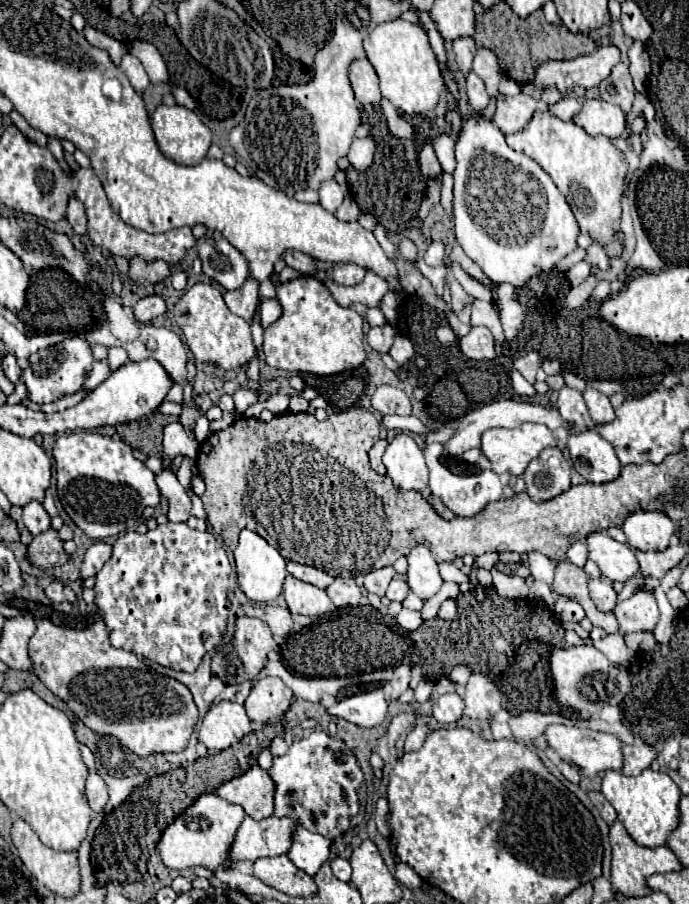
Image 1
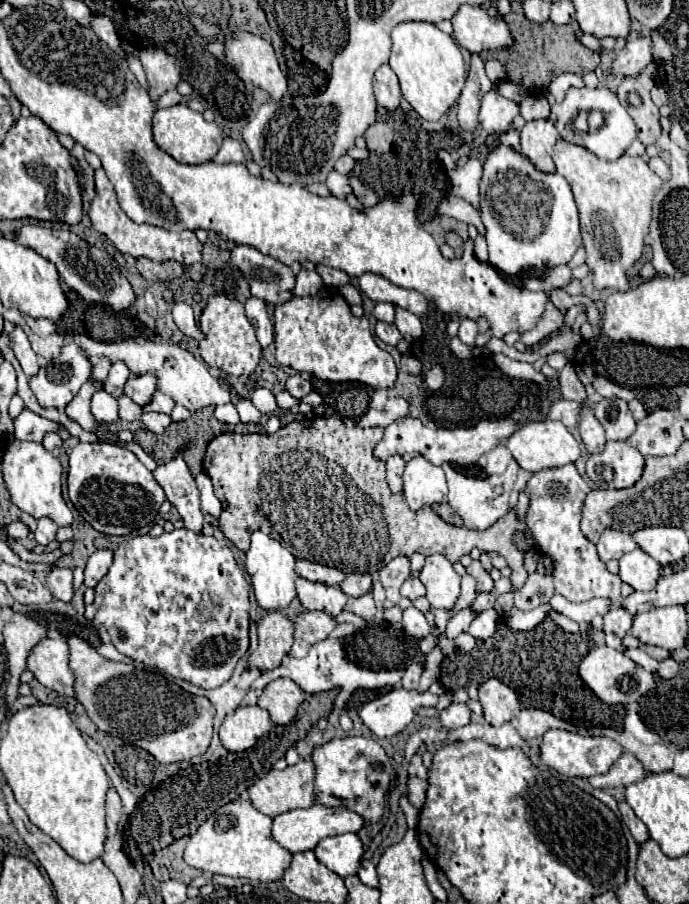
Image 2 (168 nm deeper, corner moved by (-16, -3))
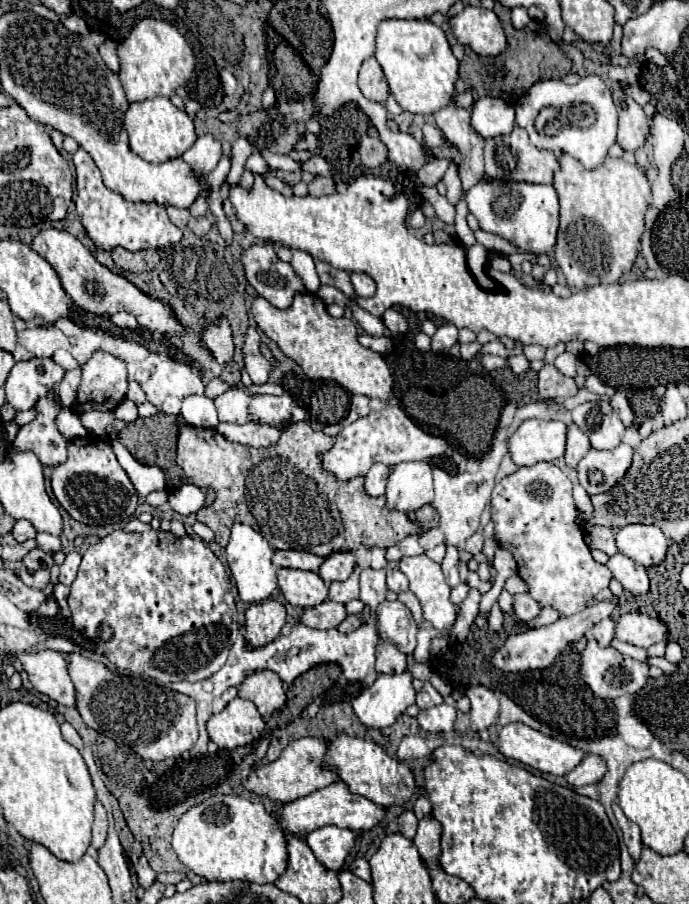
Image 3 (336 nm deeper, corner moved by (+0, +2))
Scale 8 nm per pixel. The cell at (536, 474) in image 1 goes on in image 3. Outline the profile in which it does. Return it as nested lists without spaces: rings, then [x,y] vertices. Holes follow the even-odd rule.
[[[552,462],[518,468],[492,492],[492,520],[500,546],[514,554],[518,574],[530,586],[530,596],[540,606],[558,608],[562,616],[582,612],[612,578],[612,572],[590,556],[584,532],[576,526],[576,512],[572,482]]]

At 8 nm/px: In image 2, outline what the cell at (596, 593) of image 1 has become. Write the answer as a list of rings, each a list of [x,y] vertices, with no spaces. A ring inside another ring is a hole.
[[[616,605],[604,615],[604,633],[614,633],[618,637],[624,637],[630,633],[630,627],[632,627],[632,615],[620,609],[620,605]]]

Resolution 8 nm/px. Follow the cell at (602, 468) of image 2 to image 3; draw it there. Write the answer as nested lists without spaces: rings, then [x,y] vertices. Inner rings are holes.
[[[620,444],[612,450],[590,448],[588,454],[576,466],[580,486],[588,494],[602,494],[610,490],[626,474],[630,462],[632,448],[628,444]]]

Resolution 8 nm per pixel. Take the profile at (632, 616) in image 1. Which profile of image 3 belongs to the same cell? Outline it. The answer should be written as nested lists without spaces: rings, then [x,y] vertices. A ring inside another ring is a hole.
[[[628,612],[616,622],[616,638],[640,648],[650,648],[656,642],[668,642],[668,626],[660,618],[644,612]]]

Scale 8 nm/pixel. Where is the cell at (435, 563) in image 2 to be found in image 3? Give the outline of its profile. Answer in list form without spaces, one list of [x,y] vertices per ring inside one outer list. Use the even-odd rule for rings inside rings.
[[[426,554],[402,558],[400,570],[410,580],[410,590],[422,604],[424,620],[432,628],[448,630],[456,620],[456,606],[450,602],[450,588],[444,582],[442,568],[438,562],[430,560]]]

